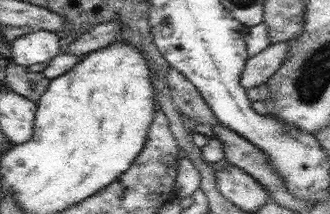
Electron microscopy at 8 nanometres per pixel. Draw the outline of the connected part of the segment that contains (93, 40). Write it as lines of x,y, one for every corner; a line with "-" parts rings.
108,22
103,24
94,25
94,28
83,30
82,36
76,38
65,53
68,54
82,54
86,55
90,52
105,48
119,37
119,23

